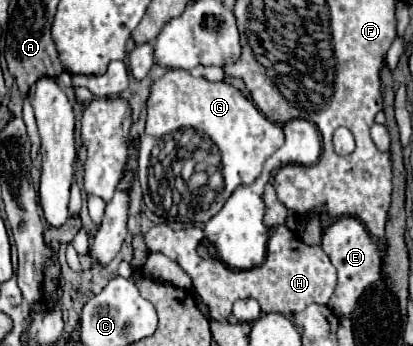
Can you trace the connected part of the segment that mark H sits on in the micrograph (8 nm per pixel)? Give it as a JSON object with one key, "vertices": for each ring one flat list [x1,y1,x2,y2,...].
{"vertices":[[166,223,155,225,145,233,145,243,149,251,159,251,167,255,171,261,175,261,177,265,181,265,181,269,191,277,195,293,209,307,213,321,225,321,231,315,233,303,249,297,257,299,263,313,277,311,283,313,285,317,293,317,295,313,303,311,311,303,327,305,337,285,335,267,331,265,323,249,319,245,303,243,287,225,275,227,267,245,267,257,263,265,253,269,243,269,243,271,227,267,217,257,201,259,197,253,197,247,201,243,199,227,185,227,173,231]]}

